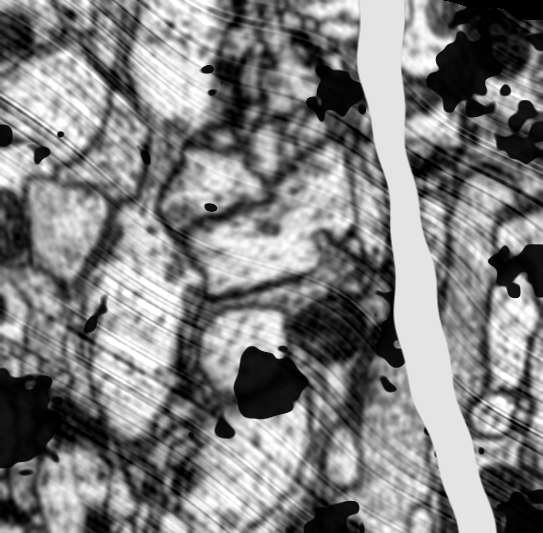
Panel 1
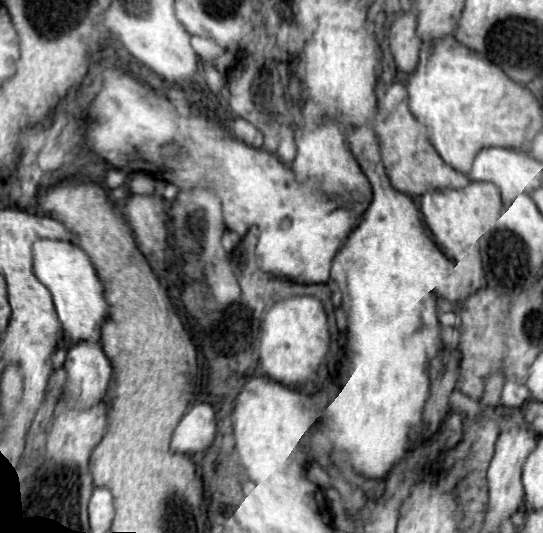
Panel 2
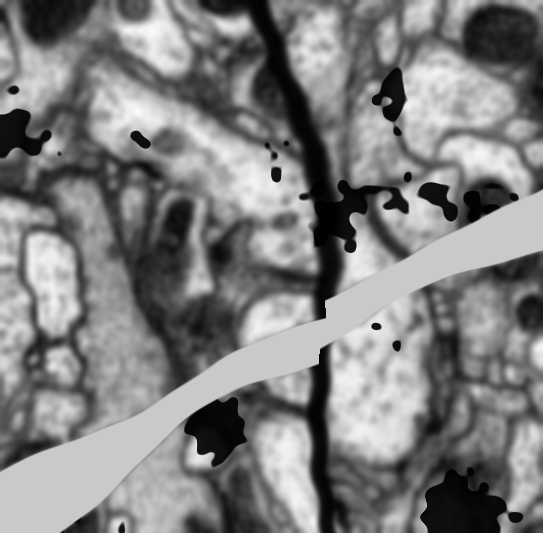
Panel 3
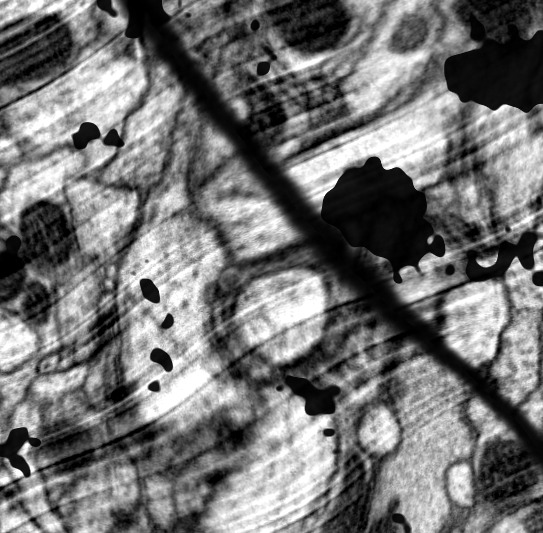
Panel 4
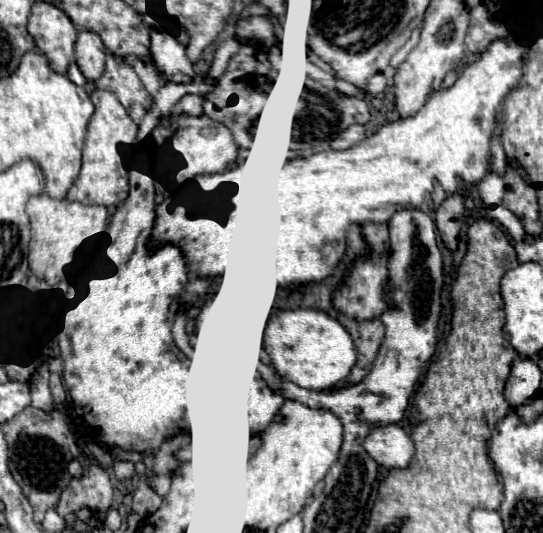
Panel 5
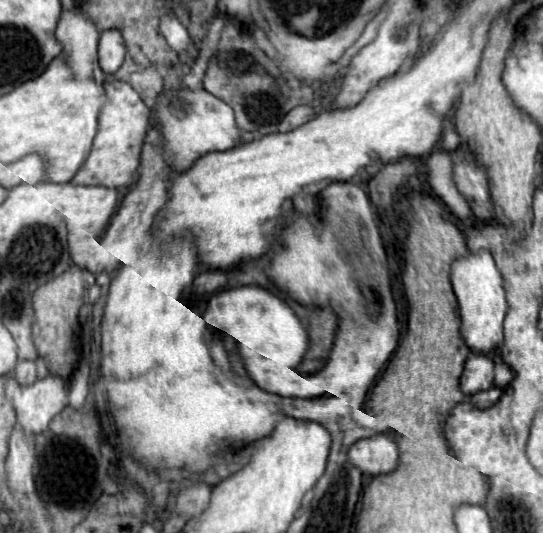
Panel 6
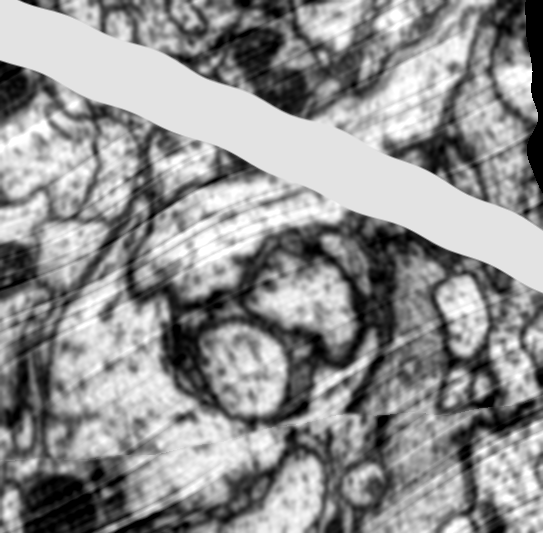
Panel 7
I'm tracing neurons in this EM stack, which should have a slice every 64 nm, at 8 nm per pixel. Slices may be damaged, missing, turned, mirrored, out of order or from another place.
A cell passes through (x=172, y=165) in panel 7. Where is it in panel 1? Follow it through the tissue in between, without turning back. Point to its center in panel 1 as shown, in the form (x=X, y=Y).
(x=212, y=183)

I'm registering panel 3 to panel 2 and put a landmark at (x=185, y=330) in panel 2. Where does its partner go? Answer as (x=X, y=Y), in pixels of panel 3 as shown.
(x=152, y=324)

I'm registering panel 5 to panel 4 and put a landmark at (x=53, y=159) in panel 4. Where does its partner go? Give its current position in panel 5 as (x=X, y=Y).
(x=16, y=173)

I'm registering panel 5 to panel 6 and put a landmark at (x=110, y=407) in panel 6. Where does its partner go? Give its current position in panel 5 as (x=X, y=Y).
(x=74, y=404)

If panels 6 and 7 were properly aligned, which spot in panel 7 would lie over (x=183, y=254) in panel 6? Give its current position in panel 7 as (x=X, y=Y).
(x=161, y=290)

